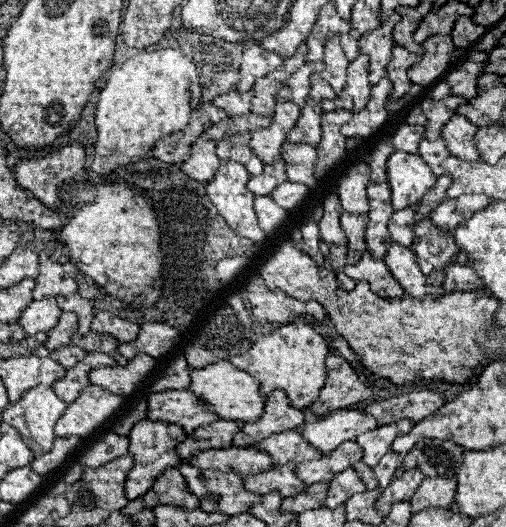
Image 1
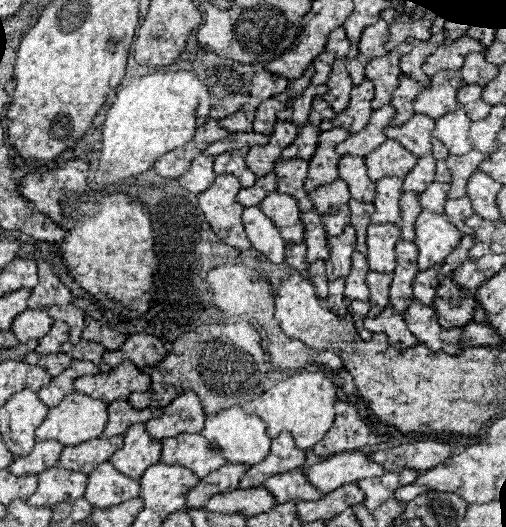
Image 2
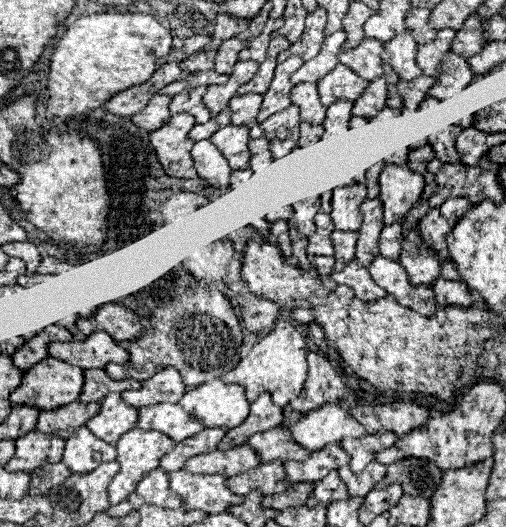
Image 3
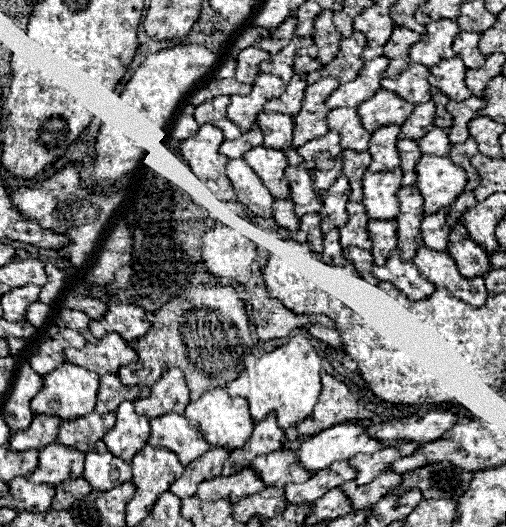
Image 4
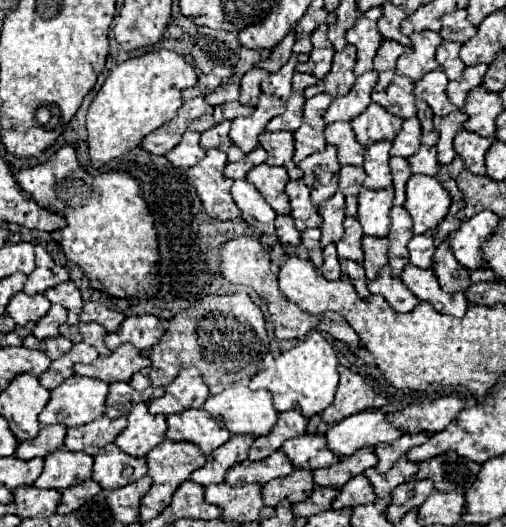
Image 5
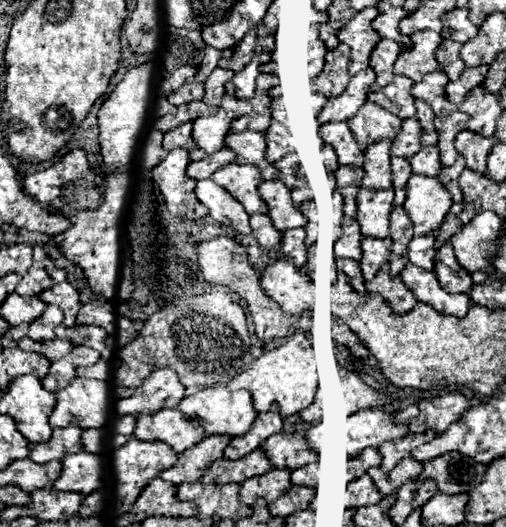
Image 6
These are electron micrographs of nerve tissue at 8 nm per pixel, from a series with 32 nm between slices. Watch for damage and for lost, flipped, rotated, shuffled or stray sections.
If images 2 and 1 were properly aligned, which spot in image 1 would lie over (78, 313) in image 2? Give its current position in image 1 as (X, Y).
(86, 304)

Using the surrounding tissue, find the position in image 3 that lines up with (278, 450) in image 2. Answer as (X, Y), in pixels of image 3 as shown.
(257, 411)

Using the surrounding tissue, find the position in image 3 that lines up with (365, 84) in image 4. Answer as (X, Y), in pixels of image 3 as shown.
(325, 60)

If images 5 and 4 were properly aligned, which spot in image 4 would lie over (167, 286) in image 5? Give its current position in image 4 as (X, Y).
(149, 278)

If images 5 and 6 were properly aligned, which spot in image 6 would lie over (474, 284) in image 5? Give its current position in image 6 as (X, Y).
(475, 283)

